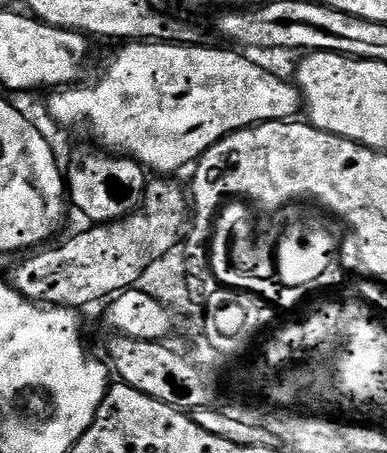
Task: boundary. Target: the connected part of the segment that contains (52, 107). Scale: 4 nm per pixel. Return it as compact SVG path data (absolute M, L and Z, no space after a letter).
M127 42L115 52L115 57L107 64L107 69L99 76L99 81L95 85L84 83L82 86L67 86L62 90L55 90L50 93L47 100L47 112L59 124L64 124L67 128L88 128L91 136L96 140L100 149L111 154L122 154L124 157L131 157L143 166L143 168L155 171L155 174L175 174L183 167L194 165L203 153L208 152L218 140L224 136L230 136L232 132L239 132L243 128L254 128L257 124L273 122L274 120L291 120L298 117L301 112L301 97L298 87L290 79L282 80L279 76L274 76L267 68L262 68L259 64L254 64L250 60L250 55L239 50L227 48L211 48L212 46L185 46L184 44L153 44L150 42Z

